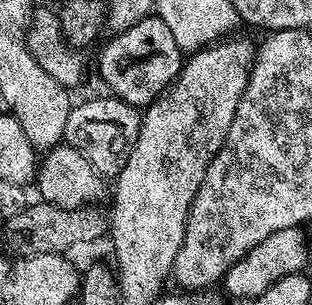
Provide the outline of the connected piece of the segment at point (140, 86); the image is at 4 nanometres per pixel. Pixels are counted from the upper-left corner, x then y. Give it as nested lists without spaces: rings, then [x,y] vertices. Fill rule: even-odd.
[[[148,16],[133,28],[116,33],[115,38],[103,50],[103,67],[99,74],[110,93],[136,108],[146,108],[156,102],[178,78],[185,61],[184,51],[179,49],[169,24],[158,16]]]

